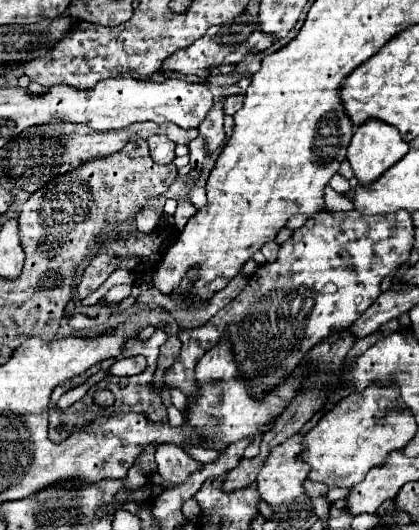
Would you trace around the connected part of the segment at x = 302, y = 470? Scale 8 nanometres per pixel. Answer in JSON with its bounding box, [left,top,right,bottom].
[258,434,310,506]

